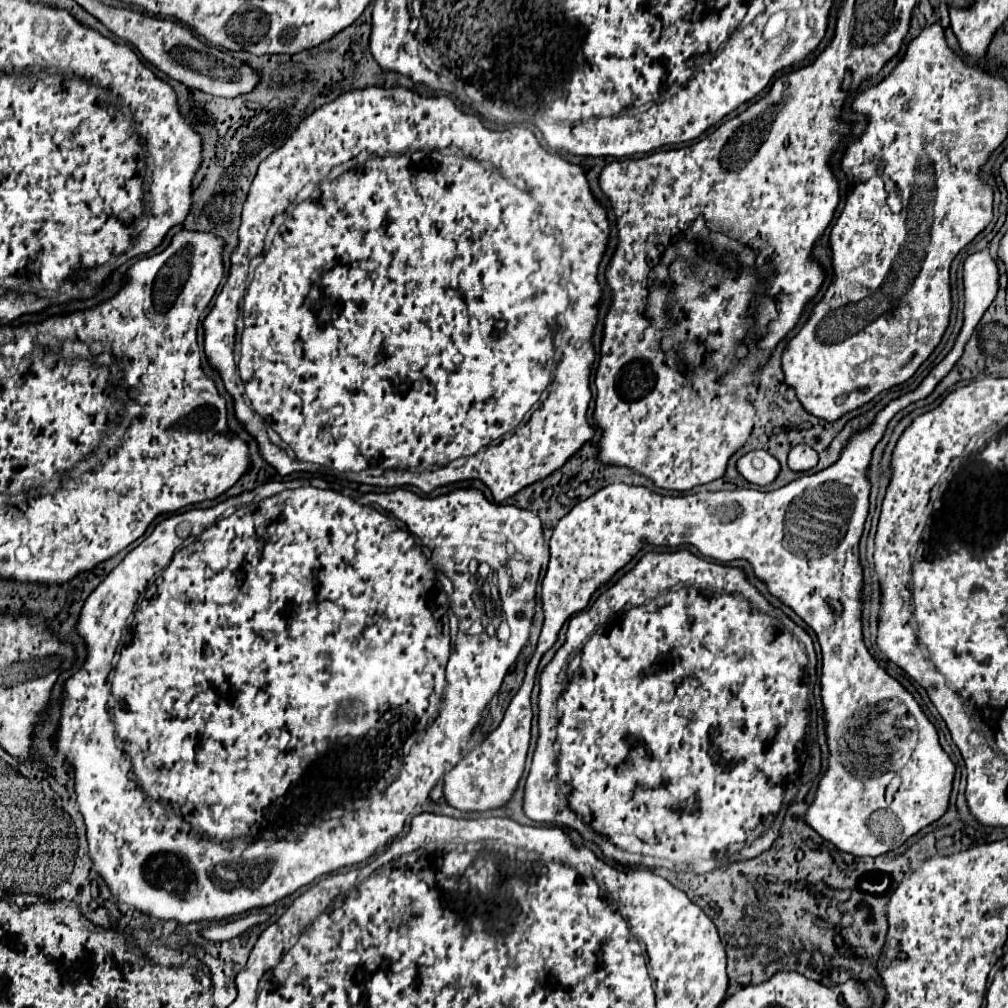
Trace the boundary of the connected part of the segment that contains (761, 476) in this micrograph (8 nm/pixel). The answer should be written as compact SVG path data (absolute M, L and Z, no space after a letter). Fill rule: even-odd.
M750 451L744 453L736 461L736 471L754 485L768 485L772 483L780 473L780 463L766 451Z

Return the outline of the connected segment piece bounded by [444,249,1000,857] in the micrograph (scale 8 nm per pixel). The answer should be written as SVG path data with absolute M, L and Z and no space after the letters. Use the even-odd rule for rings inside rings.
M982 249L982 251L978 251L978 253L974 253L974 255L970 255L966 259L966 263L964 263L964 297L966 297L964 327L962 327L962 331L960 331L960 335L958 335L958 339L954 343L954 349L946 355L946 359L940 365L936 365L930 371L930 375L920 383L920 387L916 391L894 399L890 405L886 405L886 409L882 409L878 413L878 417L876 417L876 421L874 421L874 425L870 429L866 429L862 433L856 433L848 441L848 447L844 447L840 459L832 467L828 467L824 471L818 471L814 475L800 477L800 479L796 479L796 481L792 481L792 483L788 483L788 485L784 485L780 489L772 489L772 491L731 489L712 493L712 491L696 487L694 492L688 491L674 495L664 495L650 491L646 487L612 483L612 485L596 491L588 499L576 503L572 507L572 511L558 521L558 525L554 527L552 537L550 537L550 563L548 563L548 571L546 571L546 575L542 579L544 625L542 625L542 633L540 633L540 639L538 639L536 653L534 653L534 657L530 659L530 663L526 667L524 683L522 683L520 691L514 695L512 703L508 705L508 709L504 713L504 719L498 725L498 729L488 733L488 737L474 751L470 751L444 777L444 799L446 799L446 803L450 807L458 809L458 811L472 813L472 811L500 809L500 807L504 807L512 799L512 795L514 795L514 791L518 787L518 781L520 781L520 777L524 773L526 753L528 753L528 747L530 747L530 725L532 725L530 695L532 695L534 677L536 677L536 669L538 669L538 663L540 663L542 655L556 643L558 631L562 629L562 625L574 613L582 611L588 605L588 601L590 601L590 597L594 595L596 589L606 585L614 577L616 571L620 571L622 567L626 567L632 561L632 557L640 551L640 541L644 541L644 543L650 543L650 545L668 545L668 547L692 545L704 557L712 557L718 563L728 563L728 561L734 561L734 559L746 559L750 563L756 579L766 583L768 593L772 597L776 597L778 601L782 601L784 605L788 605L816 633L816 637L820 641L820 647L822 647L820 697L822 697L822 707L824 707L826 743L828 743L830 757L828 757L828 769L824 771L824 775L822 775L822 779L818 783L814 801L810 803L808 811L804 813L804 823L808 823L808 827L812 827L822 839L830 841L832 845L836 845L844 853L852 853L856 857L866 857L866 855L868 857L878 857L882 853L898 849L912 835L916 835L920 829L924 829L924 827L932 825L934 821L938 821L946 813L946 809L948 809L948 799L950 799L952 779L954 779L954 763L950 761L950 757L940 747L936 727L928 721L928 717L924 715L924 711L920 709L916 699L874 661L874 657L868 653L868 649L864 645L864 639L862 639L862 585L864 585L864 575L862 575L862 565L860 565L860 559L858 559L858 543L860 543L864 521L866 521L866 515L868 515L868 495L870 495L868 467L870 467L870 459L872 459L874 447L884 437L888 423L892 421L892 417L898 411L902 411L910 403L926 399L936 389L936 385L948 375L948 371L952 371L952 367L956 365L956 361L960 359L960 355L964 351L964 343L968 343L974 327L980 323L982 315L990 307L990 303L996 299L998 279L1000 279L998 267L996 267L996 261L990 257L988 249ZM882 699L900 699L902 703L906 703L906 707L910 709L910 713L918 721L920 733L918 733L918 729L914 729L914 719L904 716L904 711L881 711L876 703L880 703ZM864 705L871 705L870 712L862 713L864 715L854 715L861 728L859 731L861 739L866 739L866 744L876 745L877 747L874 751L886 751L887 756L889 752L889 755L893 755L893 760L892 762L890 760L886 761L884 766L878 766L880 768L877 768L877 765L874 764L874 771L872 774L869 774L869 779L856 779L838 763L838 729L854 711L858 711ZM889 763L906 763L904 769L900 771L902 785L900 785L898 793L894 795L894 801L890 803L890 807L892 807L892 811L896 811L896 815L890 811L890 807L886 807L888 803L884 803L882 795L880 797L874 795L873 778L878 777L878 774L881 776L890 772L888 771ZM900 823L902 823L902 833L898 833L894 841L882 843L882 841L888 841L896 833Z

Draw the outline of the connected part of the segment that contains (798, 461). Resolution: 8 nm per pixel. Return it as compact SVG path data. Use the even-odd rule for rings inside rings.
M796 445L790 449L788 453L788 467L792 471L808 471L808 469L814 469L818 463L818 453L808 447L808 445Z

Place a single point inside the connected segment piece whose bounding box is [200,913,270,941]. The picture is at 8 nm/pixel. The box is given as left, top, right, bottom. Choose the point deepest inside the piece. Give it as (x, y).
(228, 931)

